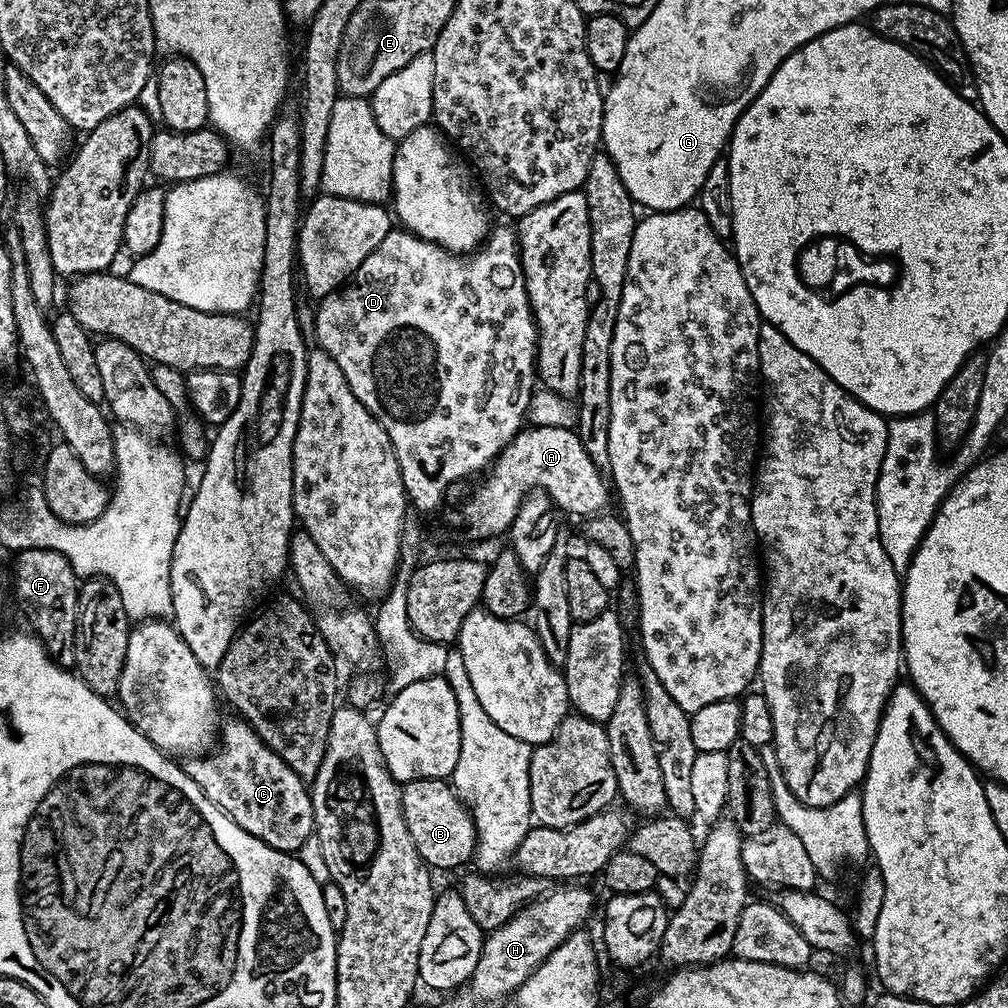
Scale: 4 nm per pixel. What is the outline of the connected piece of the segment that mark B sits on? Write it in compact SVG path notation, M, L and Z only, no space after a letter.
M447 779L409 780L400 789L400 805L404 811L404 821L414 838L414 846L429 869L460 868L471 861L476 846L476 824L465 801L458 795Z

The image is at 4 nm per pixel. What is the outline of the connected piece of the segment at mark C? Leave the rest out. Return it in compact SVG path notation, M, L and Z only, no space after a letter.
M231 719L225 724L223 721L214 750L183 761L184 772L198 786L198 790L202 790L202 794L206 794L206 798L210 798L210 802L221 808L234 823L242 826L246 834L254 834L254 838L266 842L266 846L279 852L299 853L303 843L314 834L316 827L309 785L298 774L294 774L294 770L290 770L290 766L286 766L286 762L282 762L282 758L278 758L278 754L274 754L270 746L266 746L266 742L256 737L255 730L246 721Z

